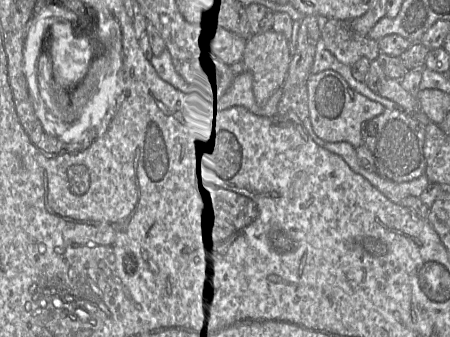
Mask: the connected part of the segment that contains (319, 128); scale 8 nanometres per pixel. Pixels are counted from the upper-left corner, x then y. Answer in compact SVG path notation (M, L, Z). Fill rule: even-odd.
M334 70L309 75L305 82L308 93L309 120L315 135L327 142L348 142L354 148L363 144L362 125L379 116L385 109L358 93Z

